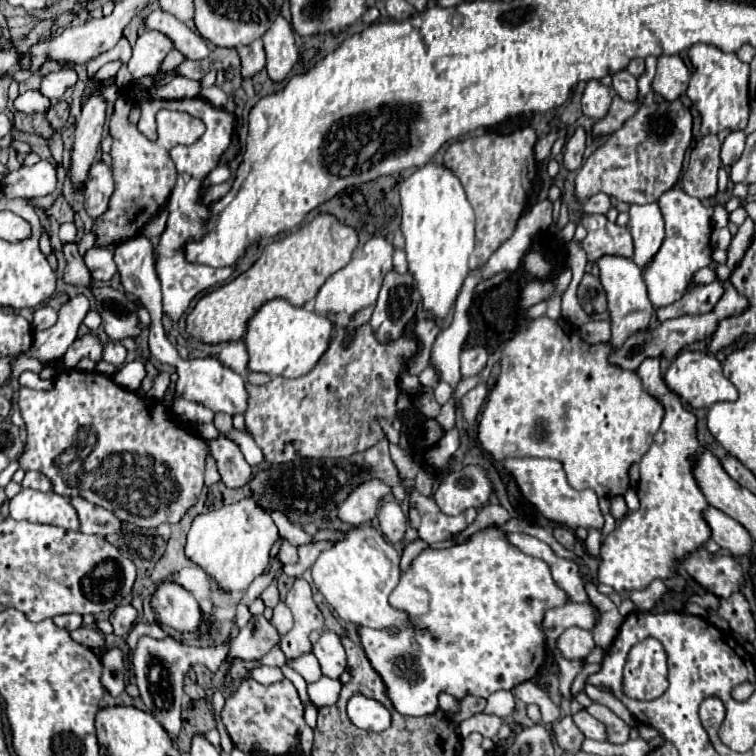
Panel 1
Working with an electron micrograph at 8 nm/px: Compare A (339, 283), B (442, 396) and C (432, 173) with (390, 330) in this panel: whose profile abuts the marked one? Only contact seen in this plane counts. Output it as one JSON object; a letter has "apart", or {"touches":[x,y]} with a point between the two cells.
{"A":{"touches":[381,285]},"B":"apart","C":{"touches":[416,283]}}

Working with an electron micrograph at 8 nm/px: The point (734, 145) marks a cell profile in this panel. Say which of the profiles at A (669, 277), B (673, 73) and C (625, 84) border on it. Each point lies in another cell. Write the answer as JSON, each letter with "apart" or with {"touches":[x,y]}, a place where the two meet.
{"A":"apart","B":"apart","C":"apart"}

